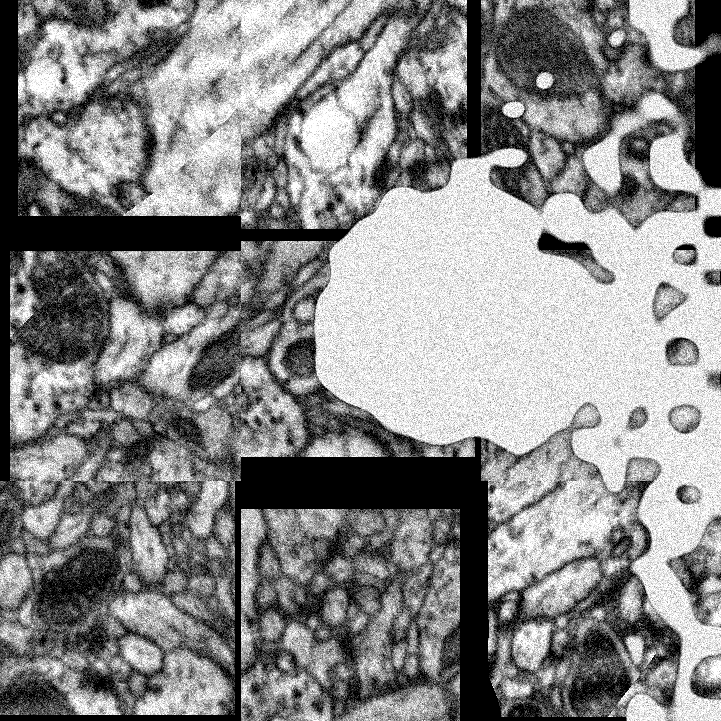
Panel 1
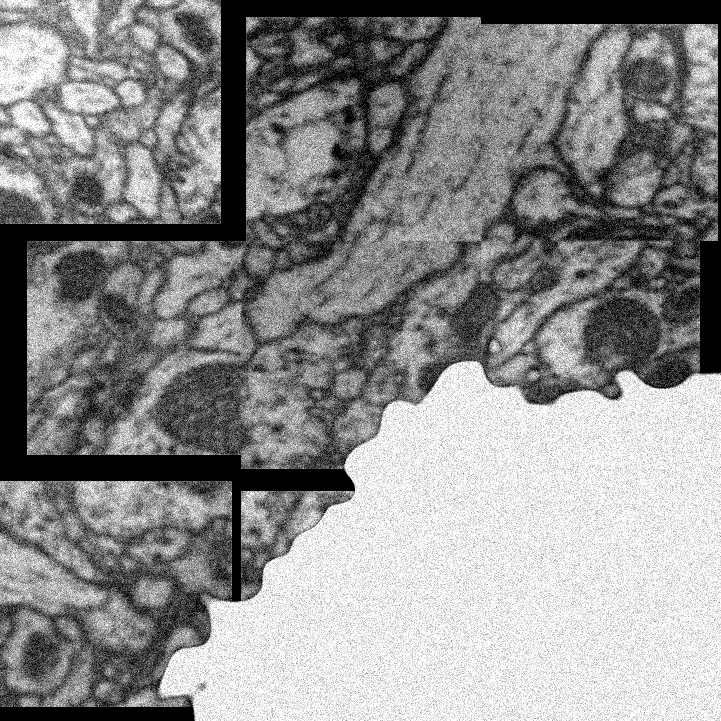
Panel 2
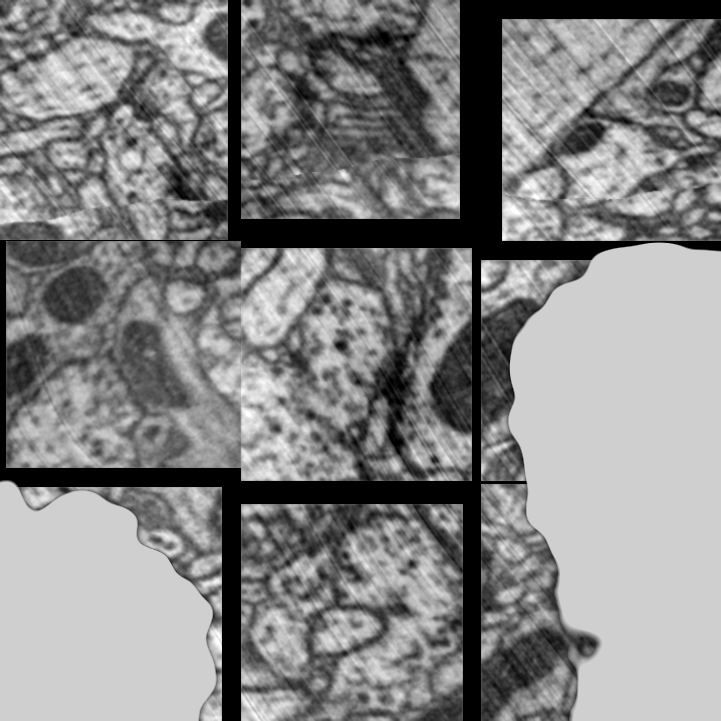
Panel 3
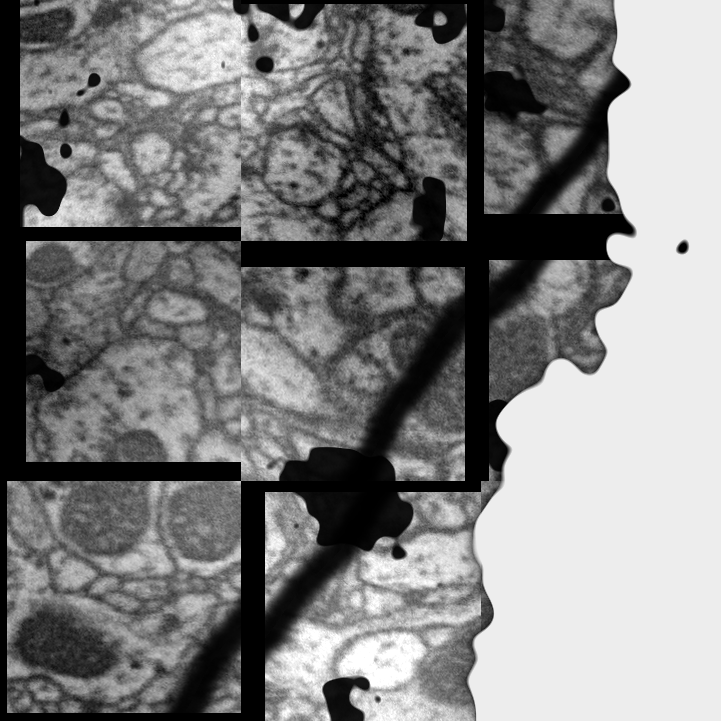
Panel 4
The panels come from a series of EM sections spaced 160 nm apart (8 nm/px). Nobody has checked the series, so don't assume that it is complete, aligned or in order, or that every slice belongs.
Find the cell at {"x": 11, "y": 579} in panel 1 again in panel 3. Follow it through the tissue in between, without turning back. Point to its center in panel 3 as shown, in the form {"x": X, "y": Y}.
{"x": 213, "y": 257}

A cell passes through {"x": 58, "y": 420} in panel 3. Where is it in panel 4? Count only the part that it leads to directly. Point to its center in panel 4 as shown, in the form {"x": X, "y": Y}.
{"x": 115, "y": 434}

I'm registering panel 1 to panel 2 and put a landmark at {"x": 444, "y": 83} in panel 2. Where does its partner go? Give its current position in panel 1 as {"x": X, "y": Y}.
{"x": 343, "y": 0}

